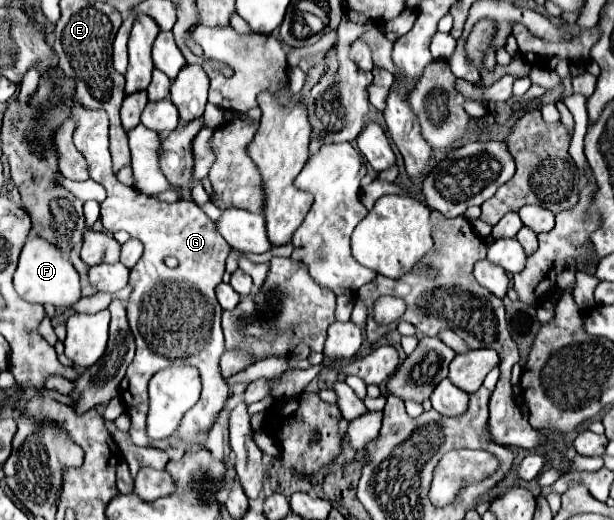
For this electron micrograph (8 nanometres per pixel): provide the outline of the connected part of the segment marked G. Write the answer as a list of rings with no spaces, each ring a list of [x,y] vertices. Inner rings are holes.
[[[74,99],[74,105],[72,105],[72,109],[70,109],[70,117],[74,117],[74,121],[76,121],[76,129],[74,129],[74,145],[76,145],[76,149],[78,149],[78,151],[80,151],[80,153],[82,153],[84,157],[86,157],[86,161],[88,161],[88,173],[90,173],[90,177],[92,177],[94,181],[98,181],[100,185],[104,185],[104,189],[106,189],[106,199],[104,199],[104,201],[100,203],[100,221],[102,221],[102,225],[104,225],[104,229],[106,229],[106,231],[120,231],[120,229],[124,229],[124,231],[128,231],[128,233],[130,233],[130,237],[136,237],[136,239],[140,239],[140,241],[144,243],[144,255],[142,255],[142,259],[140,259],[140,261],[138,261],[138,263],[136,263],[136,265],[134,265],[134,267],[130,269],[130,281],[128,281],[128,285],[132,287],[132,293],[130,293],[130,299],[128,299],[128,307],[126,307],[126,309],[128,309],[128,323],[130,323],[130,331],[132,331],[132,335],[134,335],[134,339],[136,339],[136,357],[134,357],[134,361],[132,361],[132,363],[128,365],[128,371],[126,371],[126,379],[128,379],[128,391],[130,391],[130,395],[132,395],[132,403],[128,405],[128,415],[130,415],[130,419],[132,419],[132,427],[130,427],[130,437],[132,437],[132,443],[136,443],[136,445],[146,445],[146,447],[148,447],[148,445],[154,445],[154,447],[162,447],[162,443],[164,443],[164,445],[170,445],[170,443],[180,443],[182,447],[196,447],[196,445],[198,445],[198,439],[196,439],[196,435],[198,435],[198,433],[204,433],[204,431],[208,431],[208,429],[212,427],[212,423],[214,423],[214,415],[218,415],[218,413],[220,413],[220,409],[224,407],[224,401],[228,399],[228,385],[226,385],[226,379],[224,379],[224,377],[222,377],[222,373],[220,373],[220,355],[222,355],[222,353],[226,351],[226,347],[224,347],[224,335],[222,335],[222,327],[220,327],[222,307],[220,307],[220,305],[218,305],[218,301],[216,301],[214,289],[216,289],[216,285],[218,285],[218,283],[222,281],[222,275],[224,275],[224,261],[226,261],[228,253],[232,251],[232,247],[230,247],[230,245],[228,245],[228,243],[226,243],[226,241],[224,241],[224,239],[222,239],[222,237],[220,237],[220,235],[216,233],[216,229],[214,229],[214,221],[212,221],[212,219],[210,219],[208,215],[204,215],[204,213],[202,213],[202,211],[200,211],[200,209],[198,209],[198,207],[196,207],[194,203],[178,201],[178,203],[170,205],[170,203],[164,203],[164,201],[160,201],[160,199],[158,199],[158,197],[154,197],[154,195],[146,195],[146,193],[142,193],[142,191],[136,191],[134,187],[128,187],[128,185],[124,185],[124,183],[120,183],[120,181],[116,179],[116,173],[112,171],[112,161],[110,161],[110,153],[108,153],[108,115],[106,115],[106,111],[102,111],[102,109],[98,109],[98,111],[86,109],[84,105],[80,105],[80,101],[76,101],[76,99]],[[166,255],[174,255],[174,257],[178,259],[178,267],[176,267],[176,269],[170,269],[170,267],[166,267],[166,265],[164,265],[164,257],[166,257]],[[170,365],[192,365],[192,367],[196,367],[196,369],[198,369],[198,373],[200,373],[200,379],[202,379],[202,395],[200,395],[198,403],[196,403],[196,405],[192,407],[192,411],[190,411],[190,413],[186,413],[186,415],[182,417],[182,425],[180,425],[180,427],[178,427],[178,431],[176,431],[176,439],[166,439],[166,441],[162,441],[162,443],[156,443],[156,441],[150,441],[150,439],[148,439],[148,435],[146,435],[146,417],[148,417],[148,381],[152,379],[152,375],[154,375],[156,371],[160,371],[162,367],[170,367]]]

